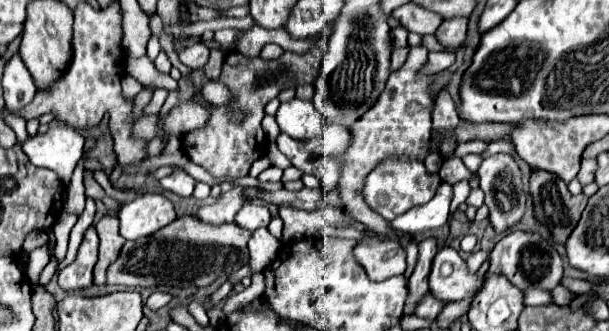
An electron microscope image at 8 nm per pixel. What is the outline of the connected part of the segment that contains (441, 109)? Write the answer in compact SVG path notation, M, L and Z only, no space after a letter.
M446 88L438 90L436 98L434 98L434 110L432 110L432 128L440 130L440 134L442 134L440 154L444 158L448 158L452 154L452 150L456 148L456 140L450 140L450 128L454 128L458 122L460 122L460 118L456 114L452 96L448 94Z

